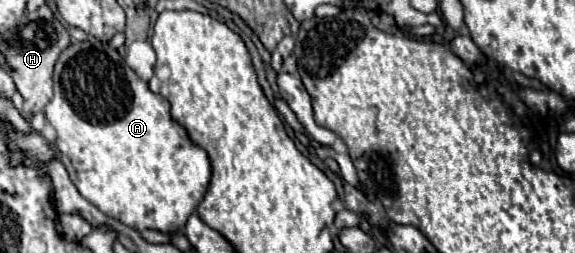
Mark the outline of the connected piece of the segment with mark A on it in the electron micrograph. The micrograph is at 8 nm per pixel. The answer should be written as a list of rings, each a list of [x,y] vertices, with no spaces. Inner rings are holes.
[[[98,39],[72,43],[64,49],[54,69],[54,97],[44,113],[56,129],[60,159],[86,201],[110,219],[138,231],[156,229],[176,233],[184,229],[210,183],[212,167],[208,153],[190,141],[186,129],[170,117],[170,103],[162,95],[152,93],[148,83],[134,75],[116,49],[110,49]]]

